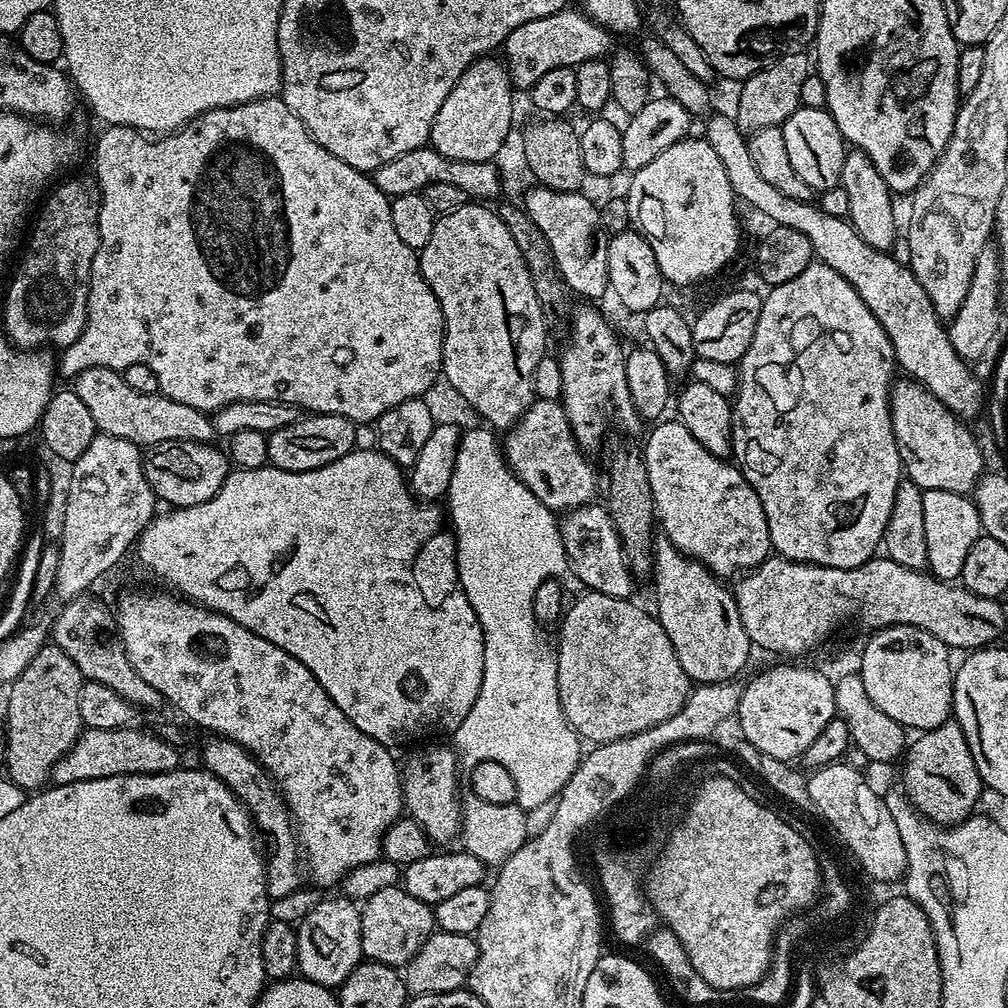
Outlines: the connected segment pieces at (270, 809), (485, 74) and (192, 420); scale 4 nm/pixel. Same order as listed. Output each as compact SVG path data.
M224 736L208 738L204 748L199 749L204 771L217 776L228 789L239 799L240 804L248 809L253 825L269 836L273 846L270 858L265 863L267 894L275 900L288 897L300 884L298 874L298 854L300 847L295 835L295 827L291 813L278 793L275 780L238 742L228 740Z
M489 54L480 57L458 78L454 90L446 94L442 110L432 123L430 147L438 154L462 162L495 161L512 128L514 85L503 59Z
M91 368L82 370L74 378L74 389L83 405L90 410L97 429L105 436L126 438L141 446L151 446L162 442L189 440L207 444L213 439L211 419L205 413L194 410L194 406L182 406L169 396L159 394L138 394L126 386L123 375L114 368Z

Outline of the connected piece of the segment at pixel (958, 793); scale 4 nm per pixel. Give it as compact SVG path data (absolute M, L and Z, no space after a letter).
M950 718L942 726L919 733L915 738L902 758L902 790L913 809L945 826L968 819L984 787L960 724Z

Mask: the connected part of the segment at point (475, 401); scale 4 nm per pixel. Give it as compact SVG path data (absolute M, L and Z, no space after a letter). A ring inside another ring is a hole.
M470 202L462 206L462 210L454 210L454 214L436 217L434 234L430 234L430 242L426 242L424 248L419 249L420 269L430 286L434 290L434 298L438 298L438 306L442 306L444 315L444 363L442 365L443 379L448 379L448 384L481 416L485 425L496 430L507 430L520 419L520 416L529 408L532 401L536 399L534 390L534 369L538 362L546 355L544 348L544 323L546 317L542 306L538 302L538 294L534 290L534 282L530 278L530 270L522 258L522 250L518 250L518 242L510 235L506 222L502 222L499 211L490 209L480 202Z

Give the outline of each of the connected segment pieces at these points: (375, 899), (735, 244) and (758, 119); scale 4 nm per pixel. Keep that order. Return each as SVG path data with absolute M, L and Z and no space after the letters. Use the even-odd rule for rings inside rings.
M402 886L378 890L363 901L360 908L362 922L362 950L364 960L382 962L400 970L414 958L414 954L426 942L436 928L436 914L433 905L406 894Z
M685 138L662 150L654 162L646 162L631 173L632 185L626 191L630 218L635 231L643 234L658 258L658 266L665 281L672 284L696 284L708 280L720 272L740 248L740 220L736 217L738 197L732 191L730 178L726 178L726 166L718 162L718 156L704 138Z
M788 50L765 63L755 74L739 85L740 97L736 100L734 119L741 132L751 134L763 128L778 128L785 124L802 107L802 82L810 74L810 56L804 50Z

